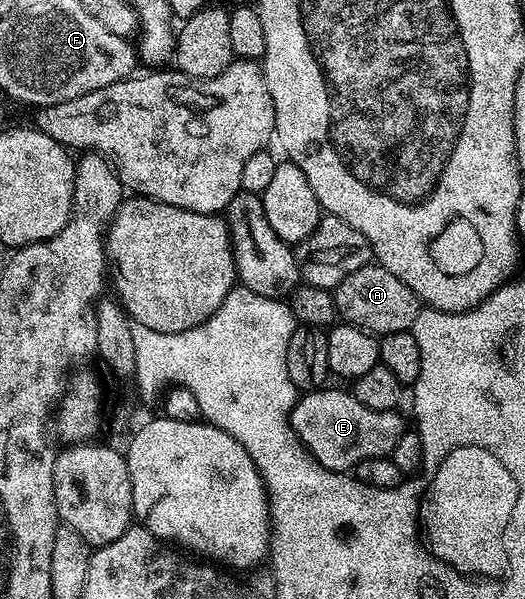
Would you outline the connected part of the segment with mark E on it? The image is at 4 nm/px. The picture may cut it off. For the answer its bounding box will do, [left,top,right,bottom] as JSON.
[290,390,406,473]

